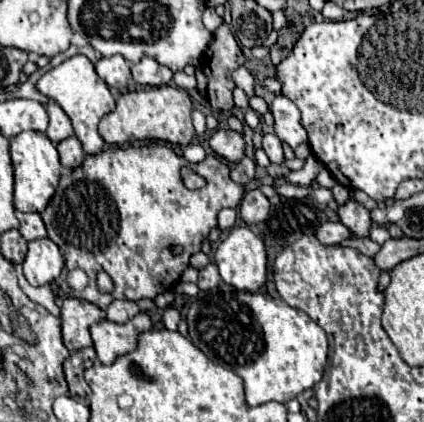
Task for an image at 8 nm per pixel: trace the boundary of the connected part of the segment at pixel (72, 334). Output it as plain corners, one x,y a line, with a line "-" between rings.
66,297
60,309
60,321
62,321
62,339
70,353
90,347
90,325
96,321
106,319
106,313
92,303
86,303
76,297

